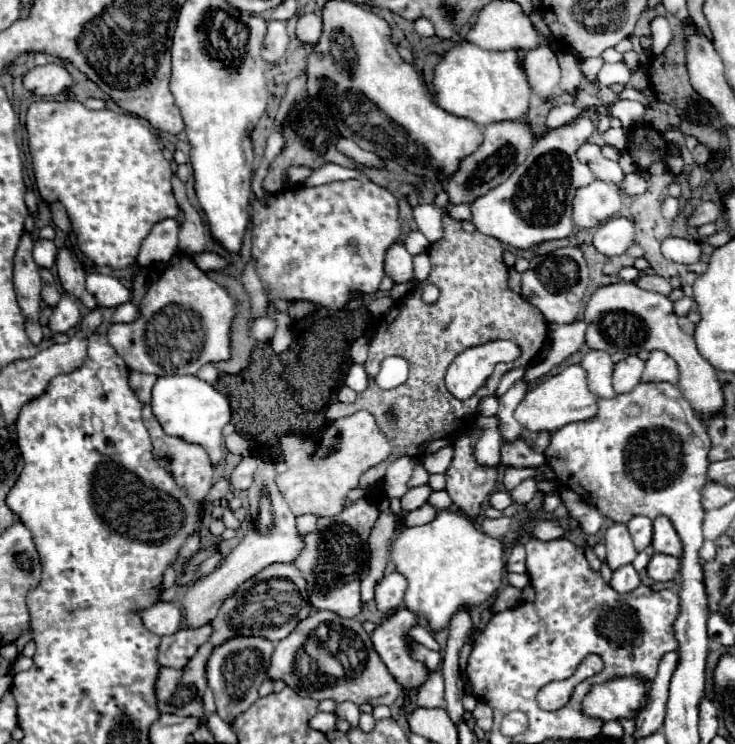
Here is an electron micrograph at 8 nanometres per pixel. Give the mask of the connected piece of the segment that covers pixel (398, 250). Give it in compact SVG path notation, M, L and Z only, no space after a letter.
M402 243L390 245L384 259L384 271L394 279L394 283L408 283L412 279L412 255Z

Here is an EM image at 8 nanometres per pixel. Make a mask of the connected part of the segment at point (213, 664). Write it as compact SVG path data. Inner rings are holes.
M236 635L224 641L224 645L218 645L212 649L208 661L206 661L206 679L208 687L214 691L218 715L230 723L236 715L244 713L256 699L258 699L258 687L268 675L270 657L274 653L274 643L266 637L254 637L254 635Z

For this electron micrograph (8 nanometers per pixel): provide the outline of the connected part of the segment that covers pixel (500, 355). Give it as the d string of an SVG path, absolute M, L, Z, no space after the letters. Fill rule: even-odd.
M490 341L478 347L470 347L450 363L446 373L446 387L454 397L468 399L486 383L496 363L514 361L518 357L520 347L512 341Z

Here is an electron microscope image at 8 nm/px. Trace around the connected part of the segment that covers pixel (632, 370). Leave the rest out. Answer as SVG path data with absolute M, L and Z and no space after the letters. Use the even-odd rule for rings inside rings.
M630 355L622 361L618 361L614 365L614 377L612 377L612 385L616 393L628 393L632 391L642 377L644 371L644 361L640 361L636 355Z

